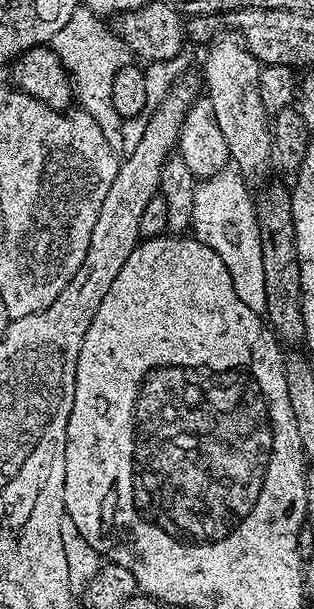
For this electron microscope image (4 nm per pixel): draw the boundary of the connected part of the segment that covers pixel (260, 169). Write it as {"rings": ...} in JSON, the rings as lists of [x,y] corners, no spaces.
{"rings":[[[235,33],[220,34],[206,51],[207,60],[203,63],[203,73],[207,77],[205,97],[213,101],[213,117],[217,117],[217,125],[225,137],[225,145],[229,145],[231,163],[248,184],[262,184],[267,170],[272,170],[273,160],[271,119],[258,91],[261,64]]]}

